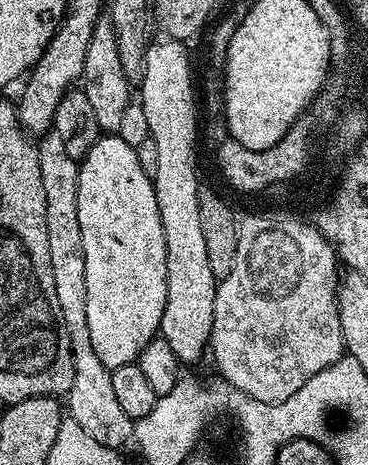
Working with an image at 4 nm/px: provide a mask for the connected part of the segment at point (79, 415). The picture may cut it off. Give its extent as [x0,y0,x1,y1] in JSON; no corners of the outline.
[38,129,135,449]

